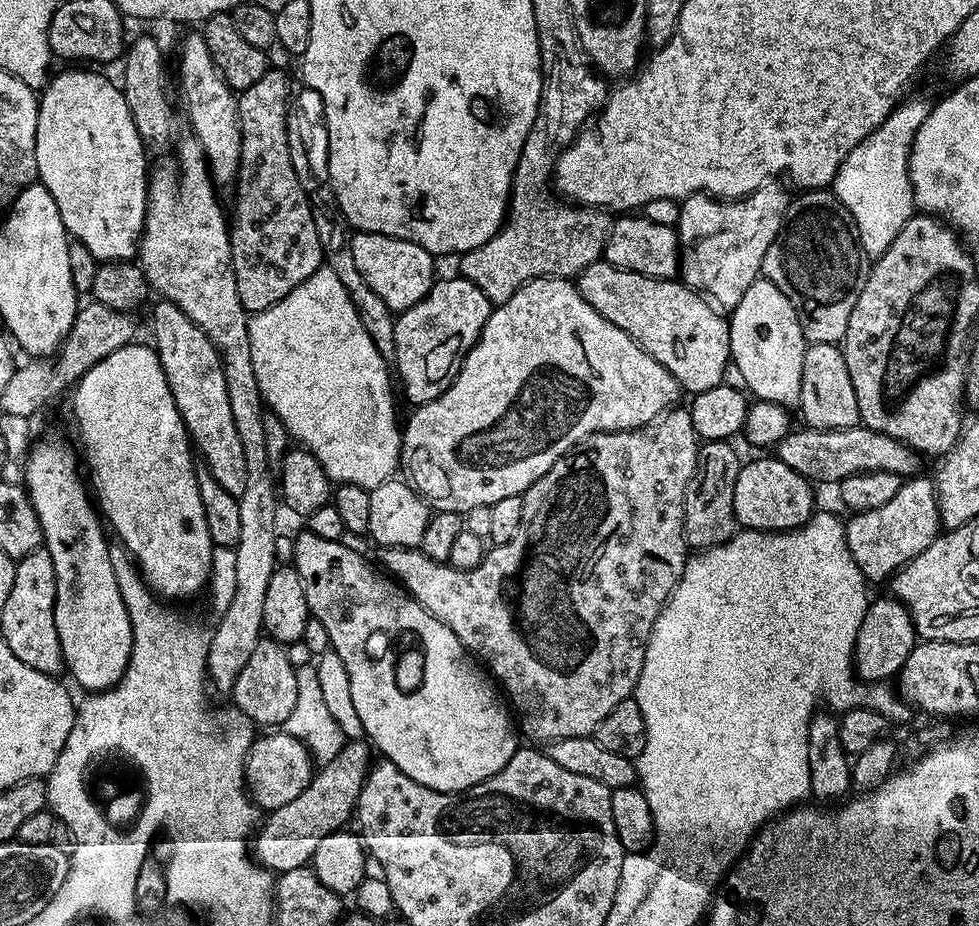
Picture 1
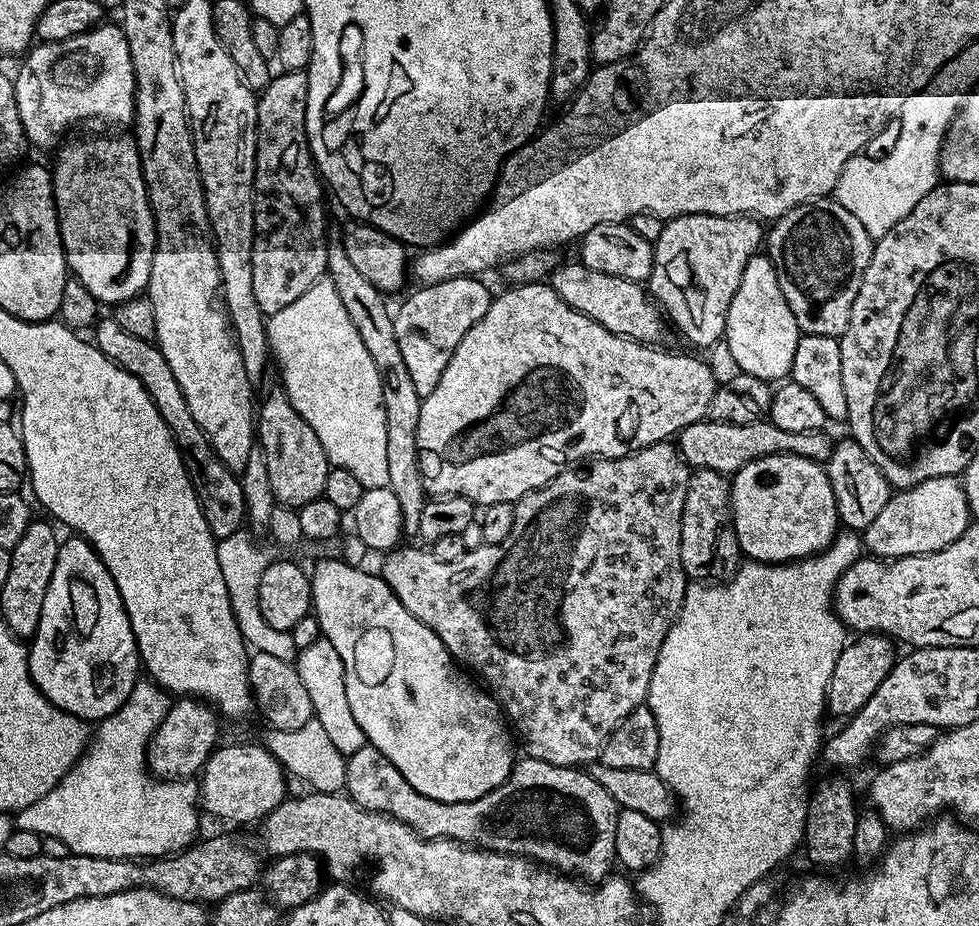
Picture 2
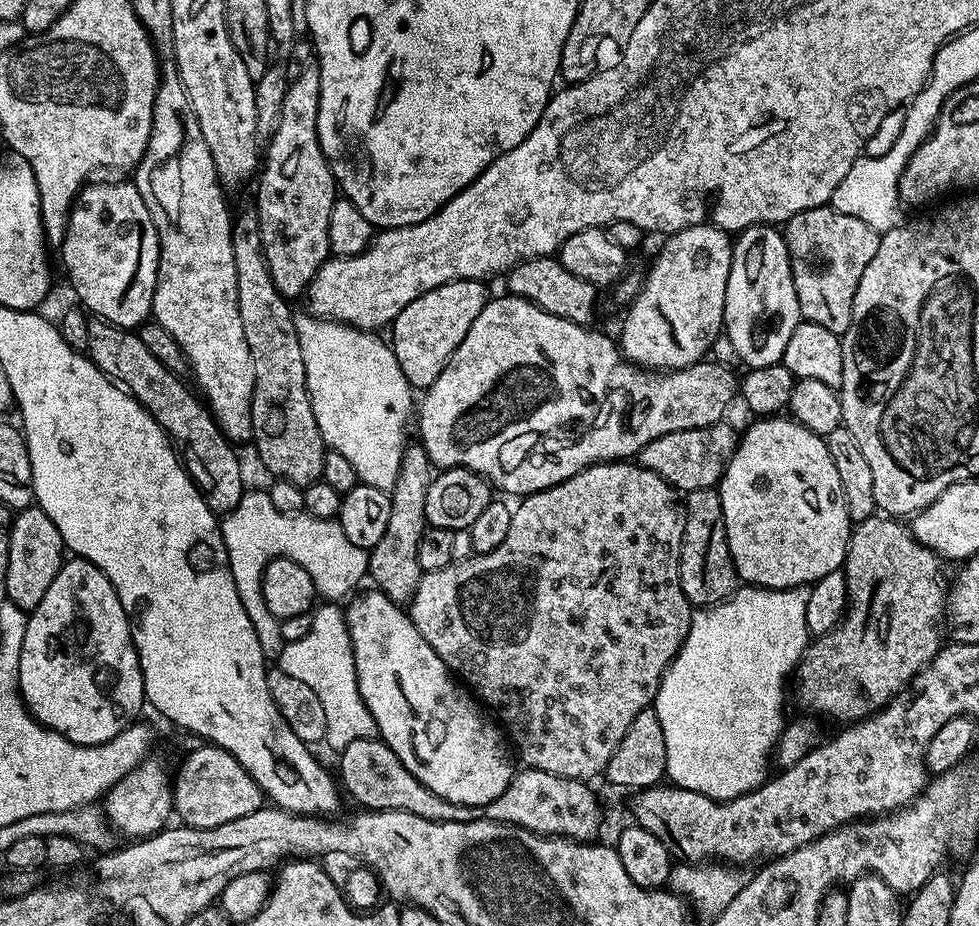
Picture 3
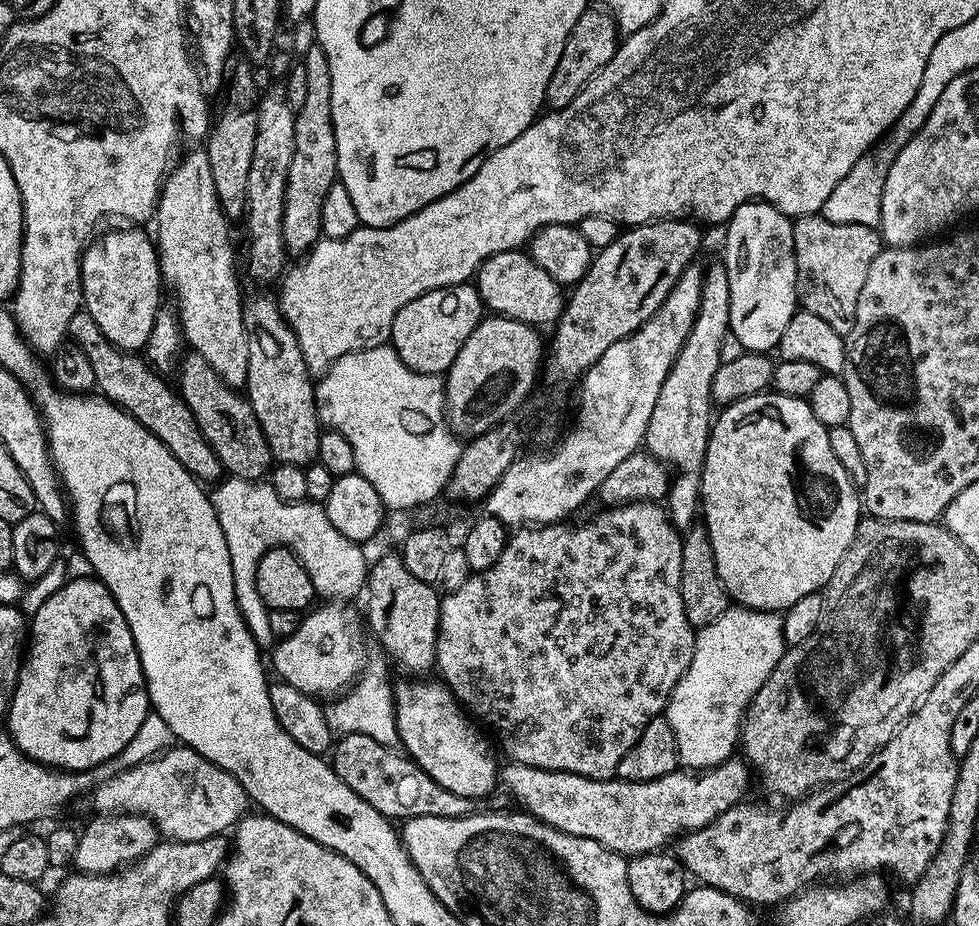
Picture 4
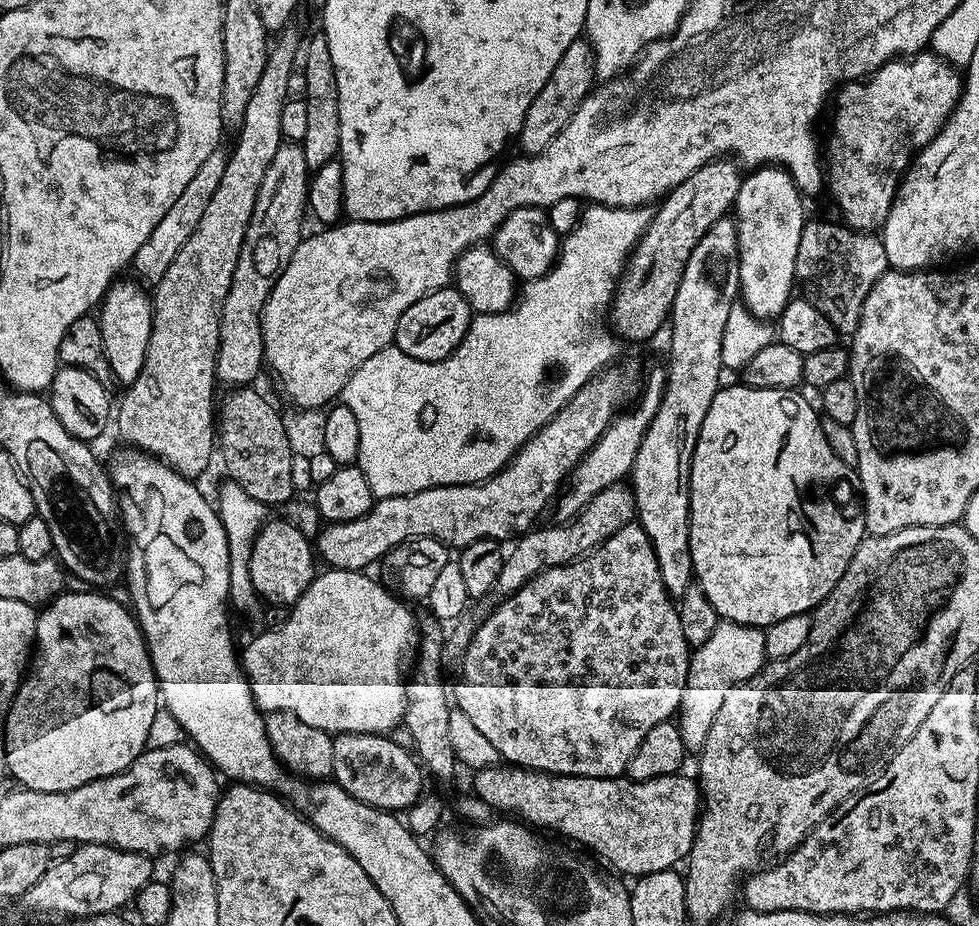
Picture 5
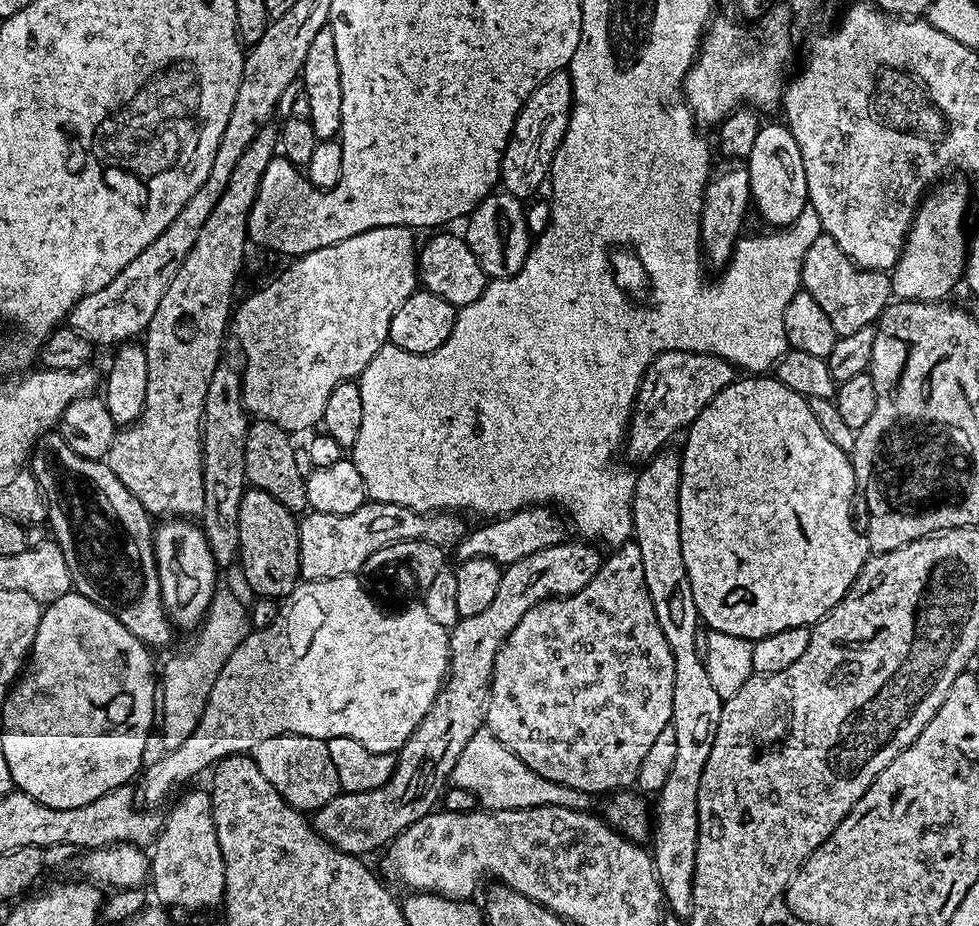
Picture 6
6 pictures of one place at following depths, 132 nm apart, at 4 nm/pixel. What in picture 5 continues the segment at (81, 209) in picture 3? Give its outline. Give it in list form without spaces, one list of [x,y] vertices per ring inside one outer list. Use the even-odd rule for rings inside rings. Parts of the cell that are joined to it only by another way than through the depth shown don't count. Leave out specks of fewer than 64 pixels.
[[[117,279],[112,287],[109,288],[102,303],[99,305],[98,319],[108,369],[110,369],[117,381],[121,380],[121,385],[127,386],[136,381],[138,374],[142,370],[142,362],[146,362],[146,346],[150,342],[150,330],[152,329],[152,301],[149,293],[144,293],[147,291],[139,283],[133,282],[131,284],[130,281],[124,279]]]

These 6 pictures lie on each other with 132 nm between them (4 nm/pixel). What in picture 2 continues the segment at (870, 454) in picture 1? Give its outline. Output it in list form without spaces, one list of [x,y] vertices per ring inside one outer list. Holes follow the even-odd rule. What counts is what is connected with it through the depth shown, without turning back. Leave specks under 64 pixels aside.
[[[705,418],[686,426],[678,433],[678,447],[680,457],[685,460],[689,469],[705,468],[706,470],[718,470],[725,474],[734,474],[742,466],[746,466],[758,458],[766,458],[774,454],[794,454],[811,460],[827,461],[828,457],[832,455],[834,440],[833,437],[828,437],[826,433],[827,431],[824,430],[818,432],[802,430],[802,434],[798,434],[791,430],[781,430],[779,426],[774,426],[771,420],[767,418],[758,422],[742,422],[741,424],[718,422],[711,418]]]

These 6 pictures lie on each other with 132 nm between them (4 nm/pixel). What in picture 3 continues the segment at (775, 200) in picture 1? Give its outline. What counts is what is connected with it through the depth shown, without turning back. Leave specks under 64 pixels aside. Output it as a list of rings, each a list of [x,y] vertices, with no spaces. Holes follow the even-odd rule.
[[[711,222],[703,224],[695,224],[689,228],[683,228],[677,232],[671,233],[667,237],[668,240],[660,248],[660,253],[656,256],[656,261],[652,264],[648,276],[643,277],[640,290],[636,294],[636,299],[627,305],[628,313],[624,316],[624,325],[620,328],[620,336],[618,335],[618,343],[620,351],[625,360],[633,366],[639,366],[645,370],[671,370],[674,368],[688,368],[691,364],[701,363],[709,355],[712,343],[715,342],[717,336],[721,335],[724,327],[724,307],[726,306],[726,282],[730,278],[730,266],[732,265],[732,246],[733,237],[729,233],[722,231]]]

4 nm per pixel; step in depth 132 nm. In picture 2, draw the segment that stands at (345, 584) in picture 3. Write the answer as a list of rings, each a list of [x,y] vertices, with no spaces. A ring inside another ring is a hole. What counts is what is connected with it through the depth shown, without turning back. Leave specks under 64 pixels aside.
[[[243,528],[230,537],[217,541],[218,564],[222,569],[222,578],[225,579],[227,594],[230,596],[231,609],[234,610],[239,632],[244,635],[245,643],[253,651],[271,654],[274,658],[292,664],[299,656],[292,633],[276,630],[274,626],[266,623],[258,604],[259,583],[266,566],[272,563],[274,553],[268,548],[263,549],[258,546],[257,540],[252,538],[251,534],[253,535],[251,531]]]

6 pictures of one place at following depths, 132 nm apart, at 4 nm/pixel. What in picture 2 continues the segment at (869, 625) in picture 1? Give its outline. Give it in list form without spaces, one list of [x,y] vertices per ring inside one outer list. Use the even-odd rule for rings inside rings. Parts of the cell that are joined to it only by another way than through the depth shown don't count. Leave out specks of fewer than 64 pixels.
[[[865,632],[852,639],[845,643],[842,654],[838,654],[838,662],[834,662],[834,674],[830,678],[826,705],[829,717],[847,718],[862,710],[862,706],[866,706],[866,702],[874,698],[874,690],[878,690],[878,686],[886,682],[886,674],[890,674],[898,659],[897,645],[891,636],[878,632]]]

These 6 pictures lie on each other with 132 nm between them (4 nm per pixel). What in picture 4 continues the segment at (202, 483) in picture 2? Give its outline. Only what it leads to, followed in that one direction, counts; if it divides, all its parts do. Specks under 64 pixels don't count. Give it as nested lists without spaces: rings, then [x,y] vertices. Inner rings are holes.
[[[83,310],[76,312],[74,318],[70,318],[68,336],[71,343],[76,344],[90,358],[99,395],[111,400],[113,404],[129,412],[142,426],[146,426],[146,430],[157,436],[168,447],[170,454],[174,454],[174,458],[178,458],[178,462],[182,462],[185,470],[197,480],[216,482],[225,475],[218,454],[214,454],[210,442],[206,442],[194,414],[190,414],[179,391],[173,385],[171,388],[164,381],[167,379],[157,372],[143,355],[125,352],[124,349],[111,344],[102,334],[102,330],[98,330],[94,318],[90,318],[90,314]]]

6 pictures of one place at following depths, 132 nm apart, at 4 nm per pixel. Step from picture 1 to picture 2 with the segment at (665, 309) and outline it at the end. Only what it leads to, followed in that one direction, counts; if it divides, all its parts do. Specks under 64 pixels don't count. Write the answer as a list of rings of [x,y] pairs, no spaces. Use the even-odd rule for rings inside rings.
[[[579,262],[559,263],[550,273],[550,283],[554,294],[558,294],[566,306],[586,314],[586,318],[606,326],[606,330],[619,336],[629,336],[631,340],[639,340],[642,344],[655,345],[659,341],[656,339],[666,329],[665,317],[644,284],[635,284],[626,278],[614,278],[614,274],[601,274]]]

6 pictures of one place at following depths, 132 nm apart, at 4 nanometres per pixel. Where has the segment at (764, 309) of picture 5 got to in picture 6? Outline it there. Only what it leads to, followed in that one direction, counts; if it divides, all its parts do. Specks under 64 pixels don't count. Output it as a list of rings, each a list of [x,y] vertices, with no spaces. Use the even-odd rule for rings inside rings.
[[[765,123],[760,129],[754,146],[746,157],[746,167],[750,174],[752,204],[760,211],[760,216],[772,226],[787,226],[796,223],[798,214],[809,207],[806,186],[806,166],[802,166],[802,150],[794,142],[794,134],[783,123]]]

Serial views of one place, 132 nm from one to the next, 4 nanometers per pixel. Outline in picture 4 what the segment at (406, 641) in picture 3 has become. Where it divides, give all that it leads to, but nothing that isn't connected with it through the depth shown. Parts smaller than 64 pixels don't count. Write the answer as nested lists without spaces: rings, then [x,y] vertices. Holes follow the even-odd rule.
[[[395,681],[392,697],[396,699],[396,721],[403,751],[423,772],[430,774],[438,786],[459,796],[481,798],[498,788],[496,756],[487,738],[479,732],[481,729],[473,723],[447,684],[435,683]]]

